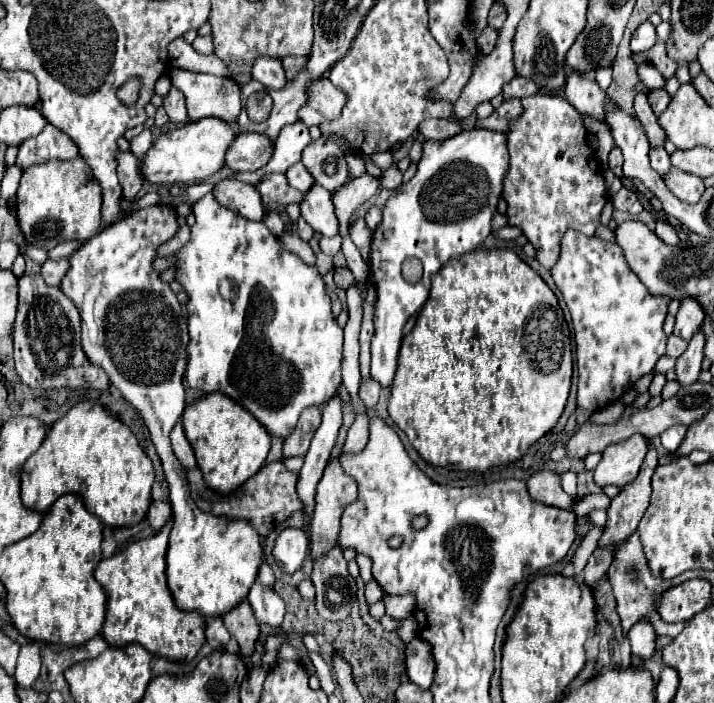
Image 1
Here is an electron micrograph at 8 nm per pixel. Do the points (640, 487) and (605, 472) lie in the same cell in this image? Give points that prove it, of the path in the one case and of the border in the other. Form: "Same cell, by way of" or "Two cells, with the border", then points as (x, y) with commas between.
Two cells, with the border (620, 489), (623, 489), (637, 478), (641, 464), (651, 445)

